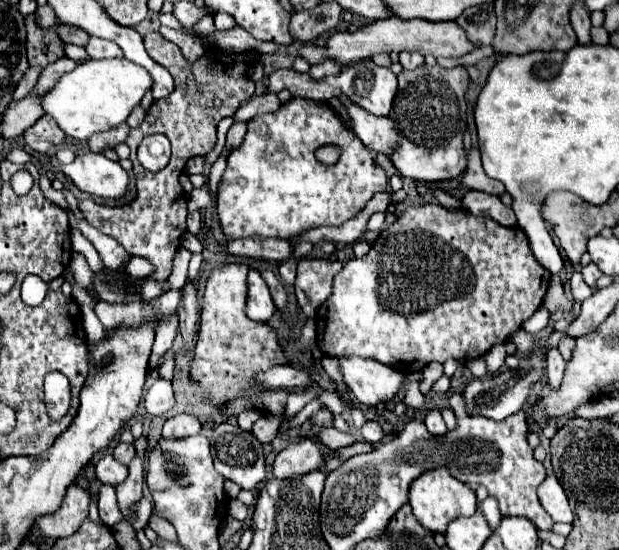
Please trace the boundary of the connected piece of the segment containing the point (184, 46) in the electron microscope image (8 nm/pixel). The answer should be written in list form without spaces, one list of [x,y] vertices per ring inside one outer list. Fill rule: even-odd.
[[[162,25],[162,27],[158,29],[158,33],[160,33],[166,41],[178,45],[178,49],[180,49],[182,55],[184,55],[184,59],[190,61],[190,63],[194,63],[196,59],[204,57],[206,51],[208,51],[206,43],[202,43],[202,41],[196,39],[196,37],[190,37],[190,35],[184,33],[184,31],[172,31],[170,27],[164,27],[164,25]]]

